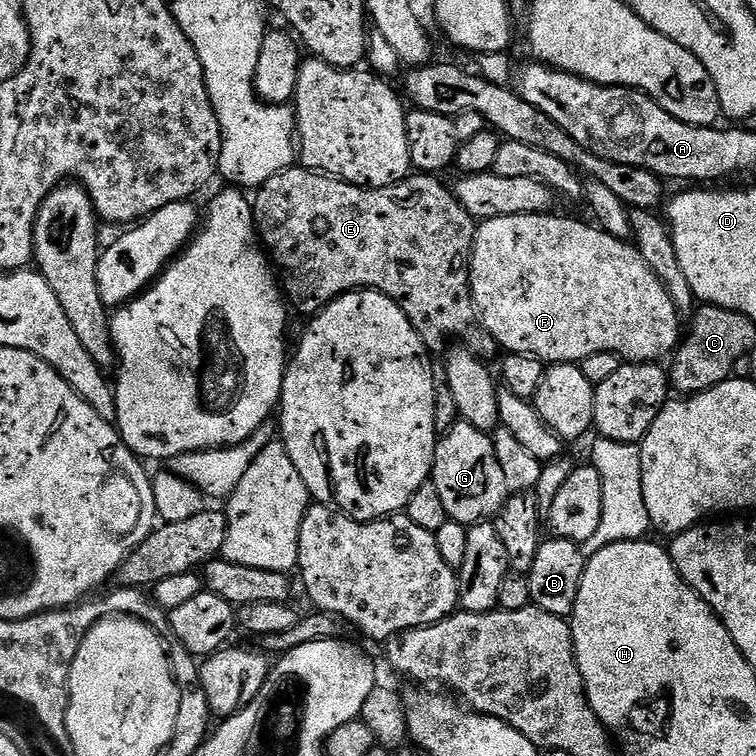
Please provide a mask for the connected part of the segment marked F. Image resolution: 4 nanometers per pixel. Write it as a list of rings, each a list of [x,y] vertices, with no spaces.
[[[523,212],[520,216],[510,218],[490,218],[483,221],[476,229],[476,241],[472,247],[472,266],[468,269],[472,279],[472,300],[476,304],[479,323],[496,339],[497,345],[505,353],[528,354],[536,356],[549,365],[575,364],[590,358],[594,354],[613,352],[624,362],[656,362],[673,351],[681,343],[680,319],[682,313],[670,298],[666,286],[646,266],[642,254],[636,249],[635,243],[614,238],[599,226],[591,223],[583,224],[580,220],[567,220],[564,216],[552,216],[538,212]]]

